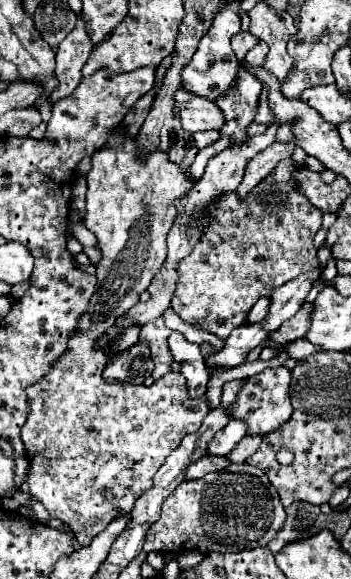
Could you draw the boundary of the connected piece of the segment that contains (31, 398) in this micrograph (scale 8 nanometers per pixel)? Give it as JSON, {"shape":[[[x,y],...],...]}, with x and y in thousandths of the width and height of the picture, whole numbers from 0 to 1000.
{"shape":[[[319,228],[313,231],[313,242],[302,245],[302,252],[291,259],[279,259],[268,269],[262,269],[262,290],[245,304],[251,311],[251,335],[245,335],[245,373],[239,373],[239,390],[274,408],[274,428],[291,435],[291,446],[285,453],[274,456],[274,480],[279,480],[279,491],[274,491],[274,504],[262,508],[256,522],[251,522],[251,532],[245,539],[228,546],[222,553],[222,563],[217,563],[217,577],[199,580],[194,587],[194,604],[148,629],[148,639],[114,653],[114,660],[103,660],[97,667],[85,667],[74,674],[74,684],[80,684],[80,701],[85,701],[85,712],[74,718],[74,729],[63,736],[63,763],[74,770],[74,788],[85,791],[85,815],[80,815],[80,836],[85,836],[85,853],[97,857],[97,864],[120,867],[125,877],[142,884],[148,895],[165,895],[177,902],[188,902],[205,919],[217,922],[217,933],[234,940],[234,943],[251,943],[262,936],[262,929],[274,922],[285,922],[296,915],[296,908],[308,908],[308,902],[342,895],[342,891],[359,891],[365,881],[376,881],[376,867],[410,850],[422,846],[427,839],[427,829],[433,822],[444,819],[444,812],[462,805],[467,791],[513,767],[513,760],[541,746],[558,746],[570,736],[575,736],[575,725],[587,722],[587,715],[598,712],[593,701],[587,701],[587,687],[553,687],[541,691],[536,687],[536,677],[530,677],[530,660],[519,653],[513,642],[473,642],[462,653],[450,653],[450,660],[439,660],[433,667],[410,667],[410,663],[370,663],[370,660],[302,660],[291,653],[291,642],[313,622],[313,615],[325,611],[325,604],[308,598],[296,601],[279,601],[274,598],[274,587],[291,584],[302,577],[308,566],[319,566],[330,560],[336,549],[348,549],[399,515],[399,508],[422,497],[422,487],[433,484],[433,473],[444,473],[444,466],[456,466],[456,459],[467,456],[473,449],[473,404],[479,397],[490,394],[490,373],[501,373],[501,356],[496,349],[524,335],[536,332],[536,325],[547,325],[547,314],[536,314],[536,294],[513,294],[501,283],[479,280],[479,273],[467,273],[467,266],[416,266],[410,273],[387,273],[387,242],[382,238],[365,238],[353,235],[348,228]]]}

